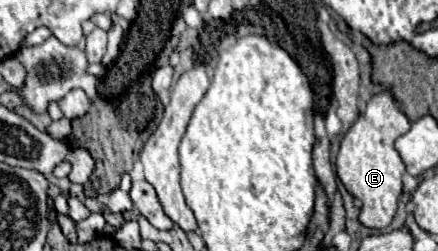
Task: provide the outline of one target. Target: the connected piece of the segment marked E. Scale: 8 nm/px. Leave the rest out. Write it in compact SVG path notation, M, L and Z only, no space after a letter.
M380 92L370 98L366 112L358 116L358 120L342 138L336 158L336 172L346 190L362 202L358 220L366 228L382 230L394 218L396 204L402 194L402 176L406 174L406 166L394 150L394 140L406 134L408 128L410 122L398 110L398 104L390 96L390 92Z

